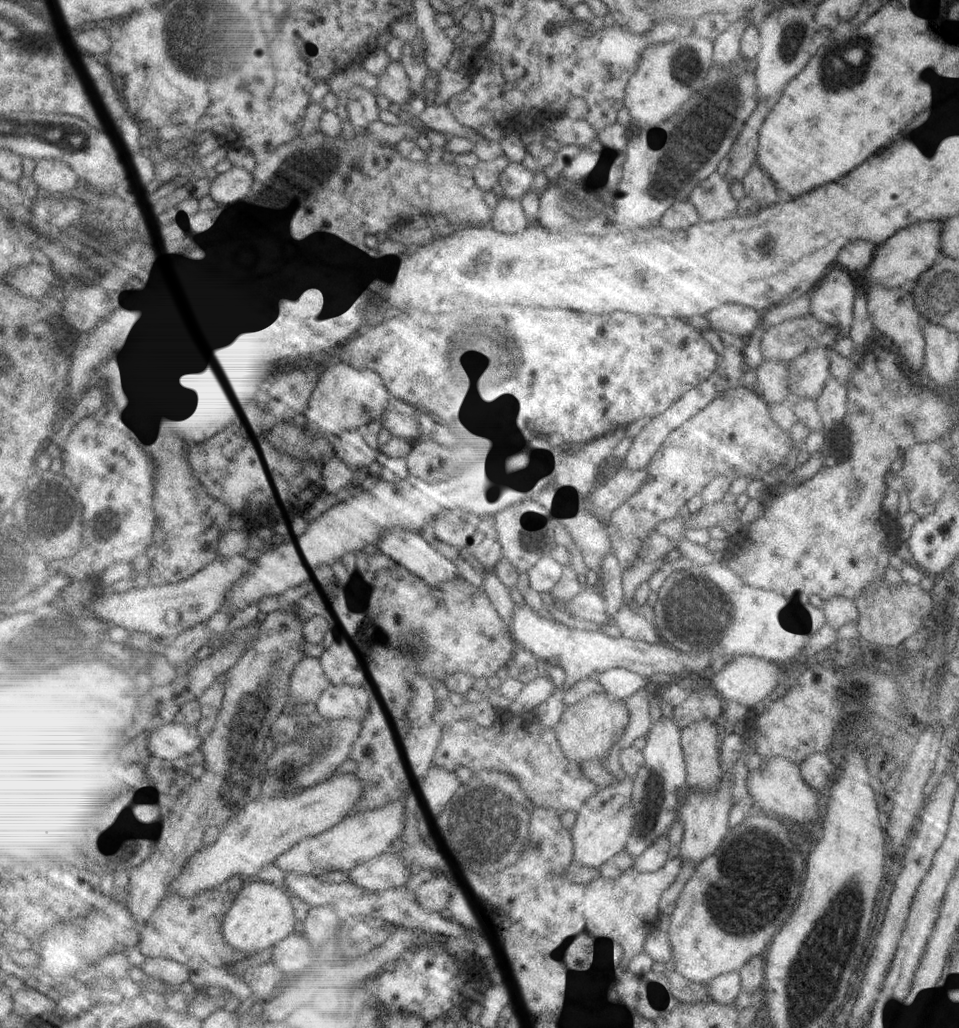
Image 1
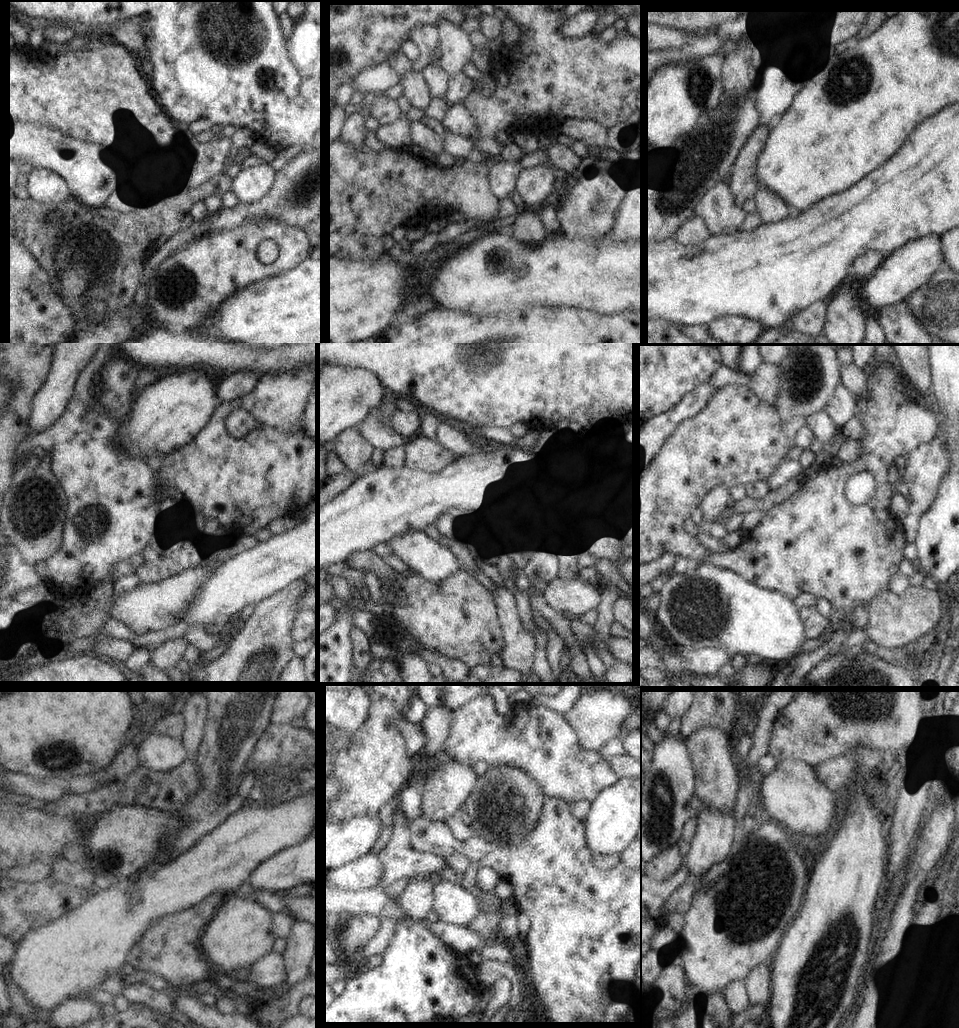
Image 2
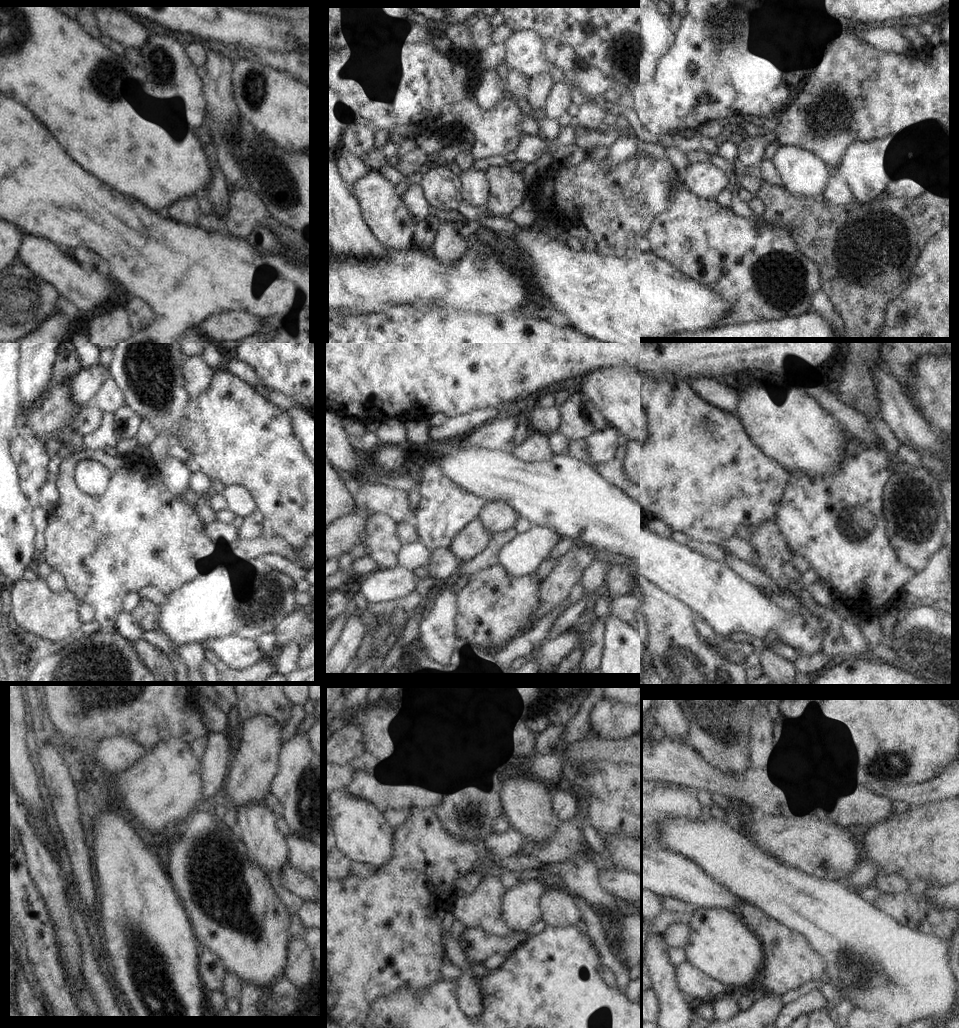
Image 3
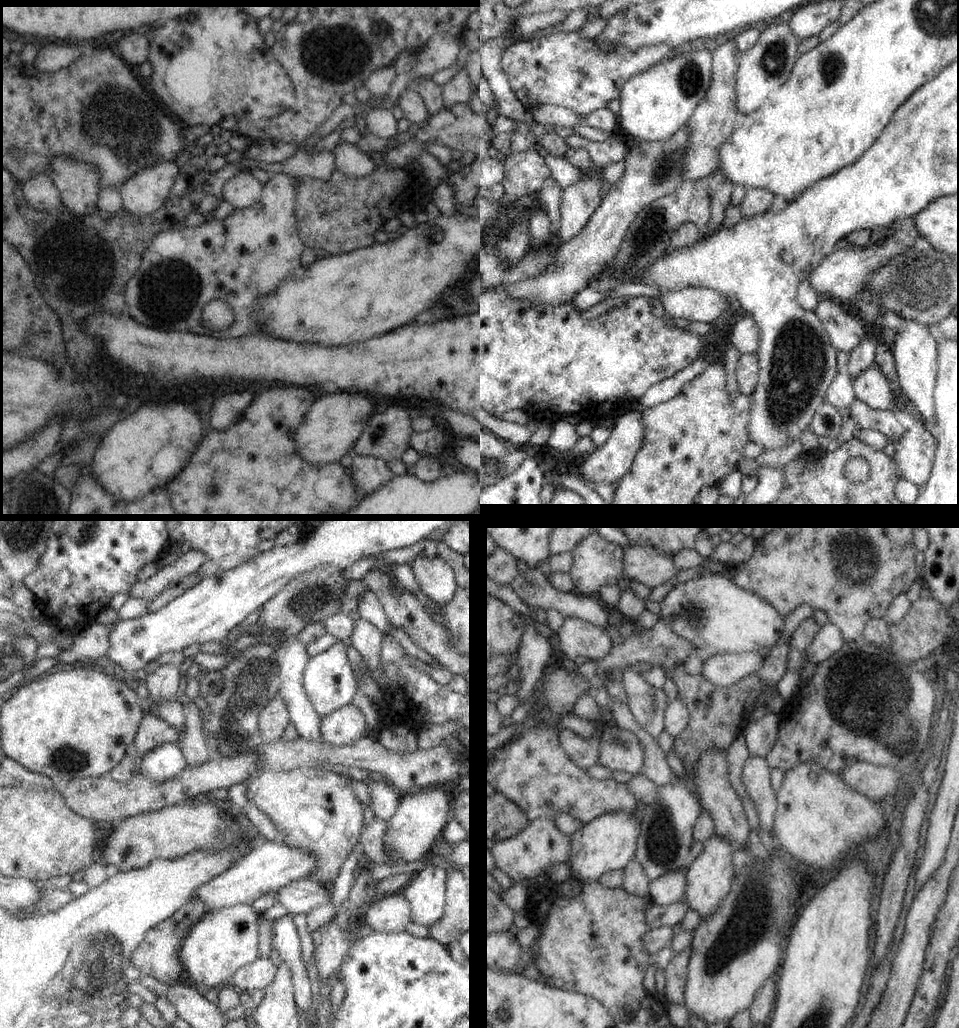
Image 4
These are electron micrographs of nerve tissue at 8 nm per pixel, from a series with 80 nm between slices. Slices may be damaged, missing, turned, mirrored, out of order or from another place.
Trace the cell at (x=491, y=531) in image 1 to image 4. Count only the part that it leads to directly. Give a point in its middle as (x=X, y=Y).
(x=503, y=568)

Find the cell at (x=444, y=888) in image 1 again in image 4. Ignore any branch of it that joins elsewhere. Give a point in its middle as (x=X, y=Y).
(x=393, y=913)

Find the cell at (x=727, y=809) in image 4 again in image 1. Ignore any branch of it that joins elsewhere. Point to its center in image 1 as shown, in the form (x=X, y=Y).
(x=699, y=742)

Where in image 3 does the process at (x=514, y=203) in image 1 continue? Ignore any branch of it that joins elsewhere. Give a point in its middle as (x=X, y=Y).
(x=448, y=247)

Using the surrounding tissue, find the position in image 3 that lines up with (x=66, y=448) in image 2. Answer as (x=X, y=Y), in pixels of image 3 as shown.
(x=879, y=451)

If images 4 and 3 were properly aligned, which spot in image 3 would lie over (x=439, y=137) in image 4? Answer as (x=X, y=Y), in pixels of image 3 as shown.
(x=530, y=139)

